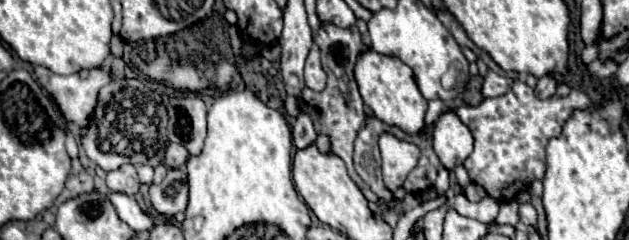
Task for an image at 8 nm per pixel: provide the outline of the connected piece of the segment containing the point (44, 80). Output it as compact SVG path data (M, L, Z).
M34 67L34 75L36 81L56 99L62 115L82 131L92 121L100 89L114 81L112 73L102 67L90 69L90 77L86 79L80 79L78 73L58 75L46 67Z

